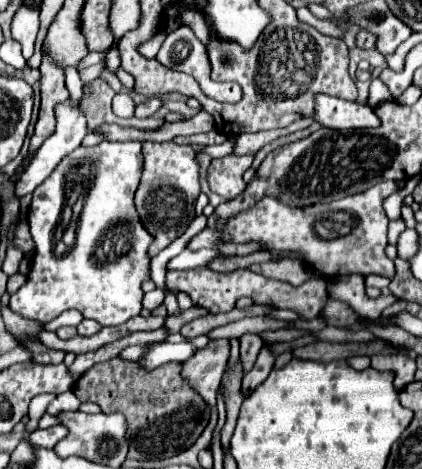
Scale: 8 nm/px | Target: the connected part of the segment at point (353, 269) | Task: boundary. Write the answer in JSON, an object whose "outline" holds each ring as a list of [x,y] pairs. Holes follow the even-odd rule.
{"outline":[[[380,182],[366,192],[360,192],[356,196],[348,196],[344,200],[336,200],[332,204],[314,204],[308,208],[292,208],[286,204],[280,204],[274,198],[260,200],[252,210],[242,212],[228,220],[224,230],[210,230],[204,228],[200,234],[196,234],[190,242],[190,250],[198,248],[214,248],[220,240],[236,240],[236,242],[250,242],[256,240],[264,244],[270,252],[286,252],[286,250],[300,250],[304,254],[304,260],[316,268],[326,278],[338,278],[346,274],[380,274],[386,278],[394,278],[396,268],[394,262],[386,256],[388,246],[388,216],[382,210],[384,198],[394,194],[398,190],[396,182]],[[340,212],[350,212],[356,218],[356,226],[348,234],[332,232],[334,218]]]}

